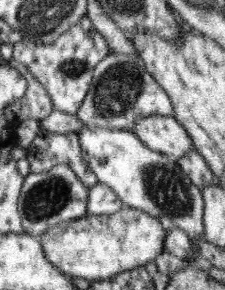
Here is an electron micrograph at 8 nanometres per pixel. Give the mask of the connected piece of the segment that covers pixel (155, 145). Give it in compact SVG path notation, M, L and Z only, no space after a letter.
M173 115L142 117L134 125L134 133L150 149L166 154L172 158L184 157L194 148L193 138Z

